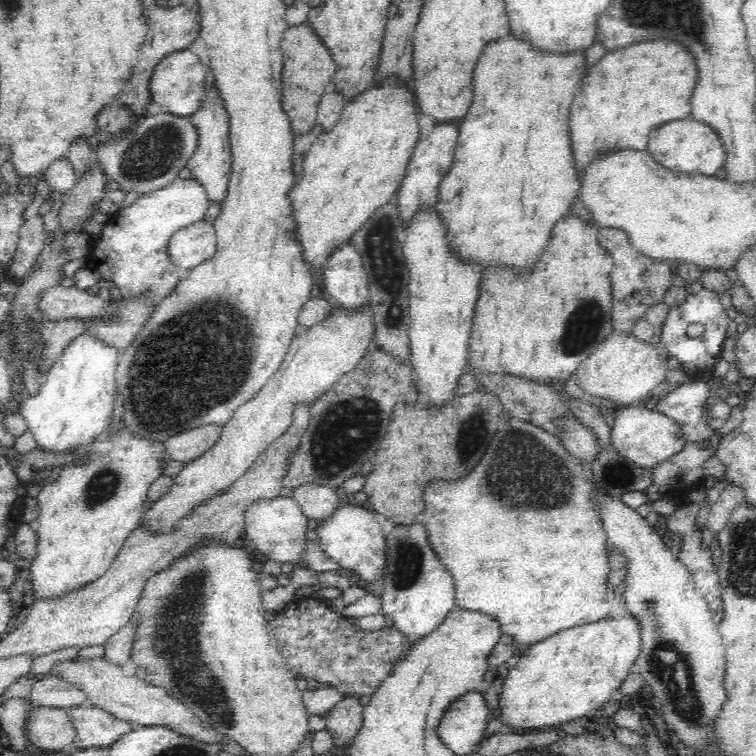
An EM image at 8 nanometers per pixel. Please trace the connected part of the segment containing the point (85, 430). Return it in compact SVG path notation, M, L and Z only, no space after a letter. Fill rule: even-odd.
M92 333L79 334L66 345L58 360L53 362L46 372L46 380L41 384L38 394L26 399L18 411L20 416L24 417L27 428L32 431L36 446L52 453L69 452L74 445L89 443L107 429L107 422L114 407L112 398L117 391L115 376L120 353L118 347L106 343L102 337Z

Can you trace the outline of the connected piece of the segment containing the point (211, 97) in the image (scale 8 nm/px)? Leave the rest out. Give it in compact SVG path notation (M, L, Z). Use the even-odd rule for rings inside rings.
M206 65L206 76L203 82L203 99L200 110L189 117L190 125L194 126L197 132L197 147L194 154L187 162L187 168L194 179L202 182L210 202L221 203L228 190L229 178L232 170L232 153L229 143L230 118L226 111L224 101L220 97L220 89L214 85L214 75Z

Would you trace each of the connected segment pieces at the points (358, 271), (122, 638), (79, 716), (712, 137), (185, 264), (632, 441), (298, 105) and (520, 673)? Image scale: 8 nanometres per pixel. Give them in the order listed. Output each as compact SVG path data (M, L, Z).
M350 239L334 247L321 269L324 272L323 288L335 304L357 309L370 302L361 254Z
M131 619L108 638L104 644L104 657L108 661L123 667L131 660L138 624L140 619Z
M78 705L69 708L66 713L75 730L73 747L80 750L94 746L107 749L132 730L130 723L117 719L100 707Z
M690 115L682 120L661 124L650 131L647 151L656 162L669 169L678 169L690 175L715 177L714 174L726 162L726 147L714 128L706 122L699 122Z
M203 218L178 230L167 243L167 252L172 263L183 274L213 258L216 250L217 236L214 225Z
M638 403L637 405L619 409L615 415L616 418L614 418L611 428L612 446L624 459L634 463L634 465L644 469L654 469L656 466L666 463L668 458L671 458L674 454L683 450L683 432L680 425L660 411L648 409Z
M307 20L298 26L287 27L281 41L281 52L284 59L281 74L283 110L289 117L292 132L295 135L306 134L317 125L321 96L331 88L337 66L330 50Z
M625 610L617 615L608 615L594 622L584 623L582 626L574 626L570 630L562 630L522 648L519 661L513 669L509 670L502 684L502 693L498 702L499 718L510 726L538 728L538 726L570 722L578 717L593 714L593 711L616 696L620 684L626 680L628 674L630 675L630 668L634 666L641 652L640 632L642 632L640 621Z

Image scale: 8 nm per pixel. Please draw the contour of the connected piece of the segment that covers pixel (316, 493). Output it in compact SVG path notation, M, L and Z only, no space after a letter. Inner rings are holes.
M302 484L294 488L294 501L308 519L326 518L340 504L335 489L318 484Z

